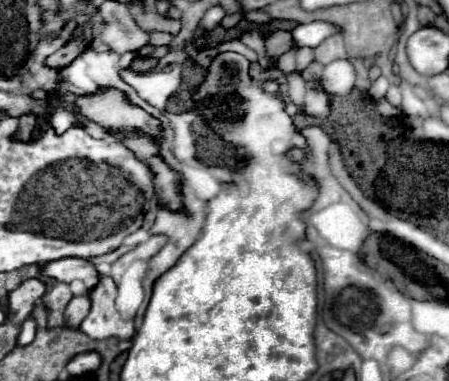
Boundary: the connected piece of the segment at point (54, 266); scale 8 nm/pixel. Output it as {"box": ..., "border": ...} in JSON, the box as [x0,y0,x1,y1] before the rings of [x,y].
{"box":[41,258,99,290],"border":[[[61,258],[61,260],[45,262],[41,264],[41,274],[65,284],[73,280],[81,280],[87,286],[87,290],[91,290],[99,282],[95,266],[83,258]]]}

